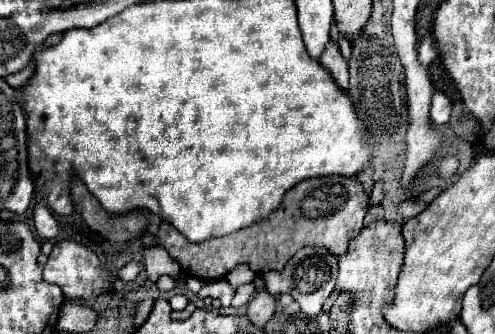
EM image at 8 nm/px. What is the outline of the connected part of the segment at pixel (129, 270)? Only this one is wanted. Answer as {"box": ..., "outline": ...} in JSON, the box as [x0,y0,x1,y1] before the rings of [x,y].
{"box":[117,262,139,282],"outline":[[[129,262],[129,264],[125,264],[123,268],[117,270],[117,276],[119,276],[121,280],[125,280],[125,282],[135,280],[137,274],[139,274],[139,262]]]}

